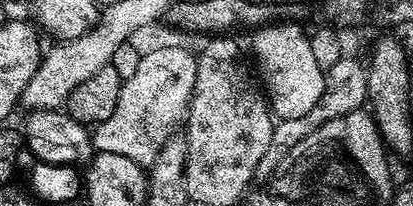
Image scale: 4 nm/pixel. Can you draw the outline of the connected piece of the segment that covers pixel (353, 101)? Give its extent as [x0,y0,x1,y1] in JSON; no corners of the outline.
[256,55,367,182]

